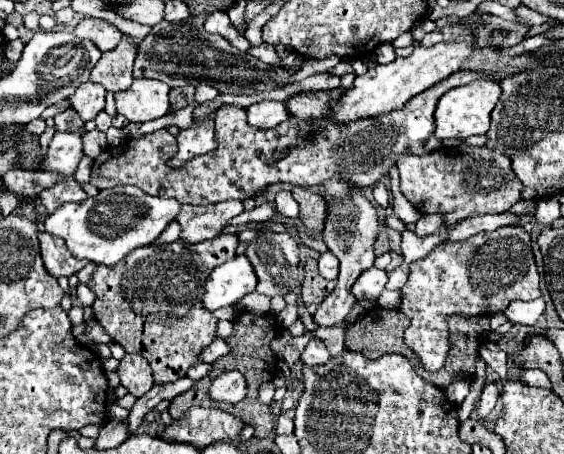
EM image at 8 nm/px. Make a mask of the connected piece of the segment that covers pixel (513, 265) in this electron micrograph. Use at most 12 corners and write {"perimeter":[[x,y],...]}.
{"perimeter":[[522,226],[442,242],[410,264],[400,312],[426,370],[448,316],[538,296]]}

